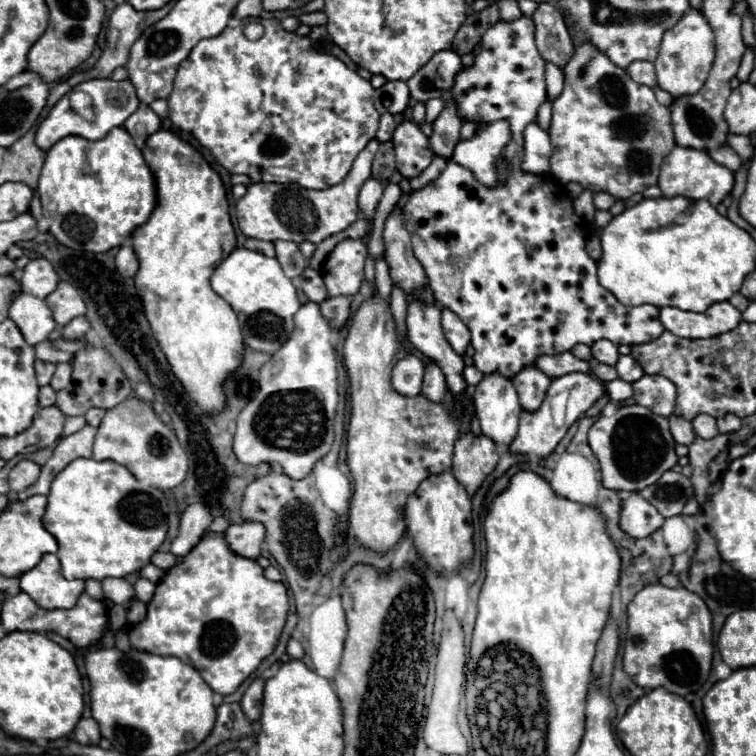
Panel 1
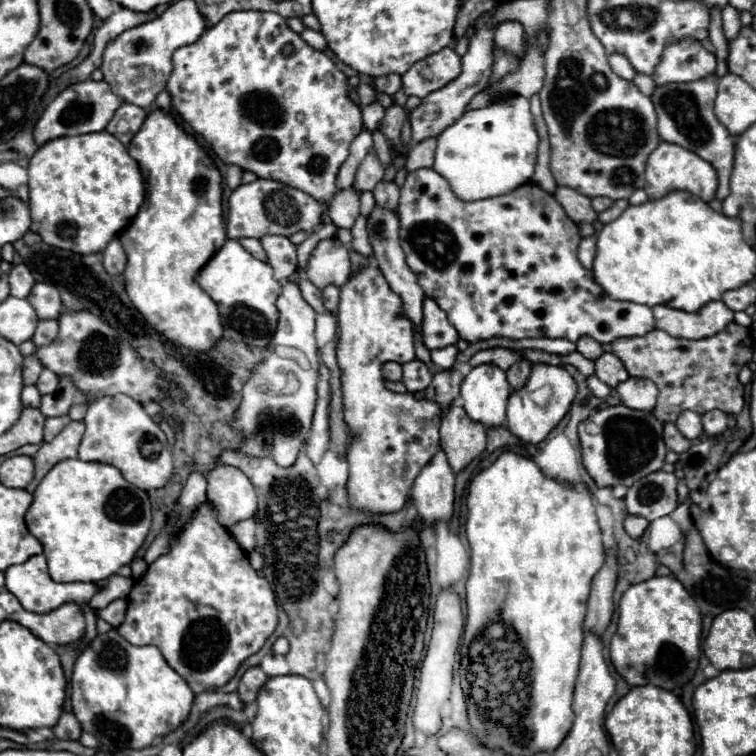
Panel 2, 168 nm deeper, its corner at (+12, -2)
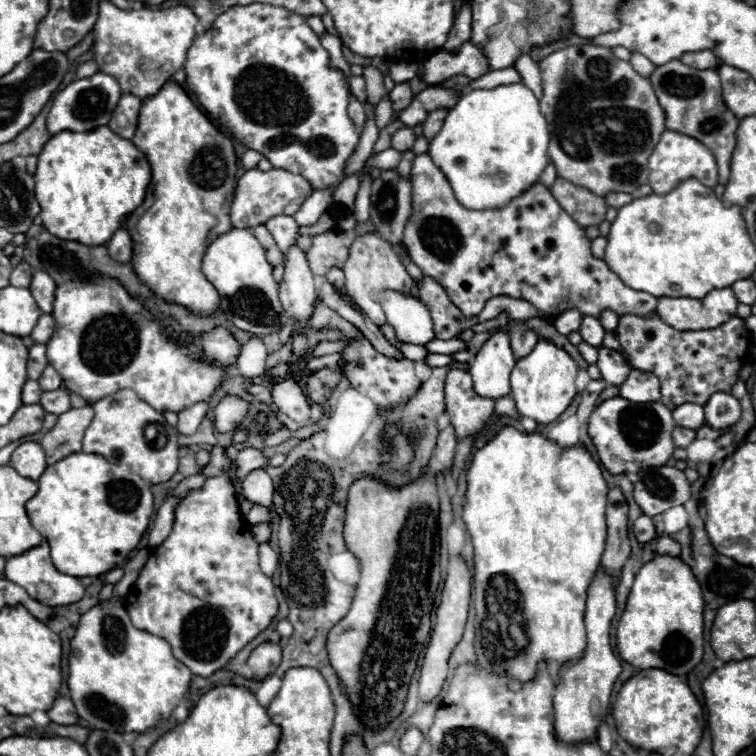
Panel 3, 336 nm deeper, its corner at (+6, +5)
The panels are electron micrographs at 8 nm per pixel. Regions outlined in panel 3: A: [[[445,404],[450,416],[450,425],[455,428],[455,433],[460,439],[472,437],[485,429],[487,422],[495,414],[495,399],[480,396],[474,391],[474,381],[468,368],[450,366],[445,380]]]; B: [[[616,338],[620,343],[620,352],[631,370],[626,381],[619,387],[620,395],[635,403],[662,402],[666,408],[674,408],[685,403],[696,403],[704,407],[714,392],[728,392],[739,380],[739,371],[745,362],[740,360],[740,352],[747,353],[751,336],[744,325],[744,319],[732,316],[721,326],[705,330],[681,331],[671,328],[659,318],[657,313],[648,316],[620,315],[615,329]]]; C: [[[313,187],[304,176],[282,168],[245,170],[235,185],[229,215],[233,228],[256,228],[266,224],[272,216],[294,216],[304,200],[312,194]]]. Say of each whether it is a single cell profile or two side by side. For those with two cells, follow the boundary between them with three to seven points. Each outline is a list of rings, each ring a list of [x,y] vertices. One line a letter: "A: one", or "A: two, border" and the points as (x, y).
A: one
B: two, border (631, 368), (635, 367), (643, 371), (650, 371), (657, 378), (660, 384), (659, 401)
C: one

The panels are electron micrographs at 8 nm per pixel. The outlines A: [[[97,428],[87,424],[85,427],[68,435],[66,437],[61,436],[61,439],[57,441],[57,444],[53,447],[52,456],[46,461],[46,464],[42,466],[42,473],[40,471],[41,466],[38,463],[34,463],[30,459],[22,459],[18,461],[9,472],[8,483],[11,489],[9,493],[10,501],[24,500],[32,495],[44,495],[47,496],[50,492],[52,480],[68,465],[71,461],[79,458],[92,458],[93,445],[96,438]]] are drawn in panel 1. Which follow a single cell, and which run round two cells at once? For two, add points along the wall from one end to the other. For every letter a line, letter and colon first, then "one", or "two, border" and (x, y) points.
A: two, border (40, 472), (29, 486), (19, 492), (11, 492)

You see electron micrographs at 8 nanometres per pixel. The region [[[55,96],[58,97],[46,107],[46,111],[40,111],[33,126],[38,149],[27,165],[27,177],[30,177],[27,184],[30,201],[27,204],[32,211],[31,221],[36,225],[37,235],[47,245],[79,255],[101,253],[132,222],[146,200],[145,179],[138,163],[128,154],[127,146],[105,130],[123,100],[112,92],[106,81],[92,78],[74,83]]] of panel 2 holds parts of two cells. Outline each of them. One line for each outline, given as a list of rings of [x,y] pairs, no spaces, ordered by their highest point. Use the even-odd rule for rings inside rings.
[[[92,78],[74,83],[55,96],[58,97],[46,107],[46,111],[44,113],[40,111],[40,116],[33,126],[33,137],[38,146],[57,137],[80,136],[104,131],[117,109],[123,104],[123,100],[112,92],[106,81],[94,81]]]
[[[98,131],[57,137],[38,146],[27,165],[31,221],[44,243],[90,255],[101,253],[138,214],[146,200],[145,179],[136,160],[115,135]]]

